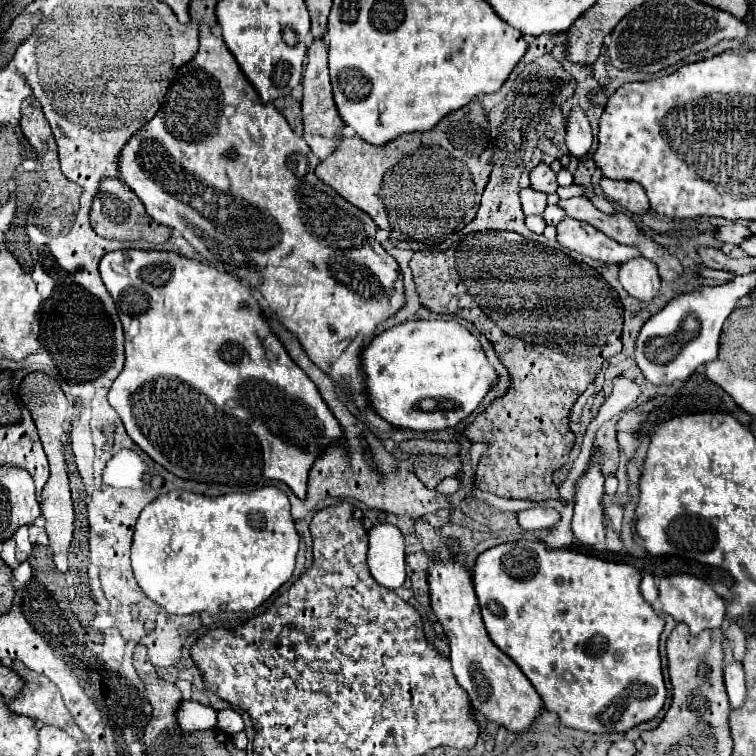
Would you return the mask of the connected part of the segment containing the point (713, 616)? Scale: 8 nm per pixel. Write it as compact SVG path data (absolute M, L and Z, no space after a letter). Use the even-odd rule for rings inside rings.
M670 575L660 579L660 601L662 601L662 611L672 615L676 621L682 621L690 627L692 635L698 635L704 629L714 629L720 627L724 621L724 599L716 595L716 591L704 583L702 579L694 575Z

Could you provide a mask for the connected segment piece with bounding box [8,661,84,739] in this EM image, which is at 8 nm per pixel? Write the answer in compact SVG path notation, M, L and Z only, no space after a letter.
M14 661L12 669L18 675L22 675L26 681L18 699L8 705L14 713L32 717L46 725L56 725L56 727L64 729L68 735L72 735L76 739L84 739L84 733L80 731L80 727L74 723L70 711L66 709L58 687L52 681L48 681L48 677L30 671L22 661Z

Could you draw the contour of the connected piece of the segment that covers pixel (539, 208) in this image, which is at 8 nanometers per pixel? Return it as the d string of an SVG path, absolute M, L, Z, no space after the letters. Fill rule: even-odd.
M526 187L520 191L520 201L522 201L522 211L526 215L532 213L542 213L546 207L546 193L540 193L532 187Z

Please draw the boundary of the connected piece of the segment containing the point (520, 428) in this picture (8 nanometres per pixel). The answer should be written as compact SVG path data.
M456 243L446 251L416 251L410 259L410 269L414 273L422 305L434 313L454 313L466 321L472 321L494 345L512 377L510 391L486 407L486 411L466 427L468 439L486 441L490 445L478 463L476 487L510 499L546 501L558 497L558 487L552 483L552 473L568 461L568 453L574 445L574 433L568 427L568 411L576 403L578 395L584 393L596 379L602 363L622 349L620 333L624 311L616 289L612 289L612 285L608 285L608 281L604 281L598 273L598 265L588 265L584 255L564 249L564 253L560 253L560 269L552 269L552 281L536 285L524 301L516 301L516 297L512 297L508 305L500 305L500 309L492 309L492 313L480 313L480 305L468 297L468 289L464 289L464 281L460 281L460 269L456 269Z

